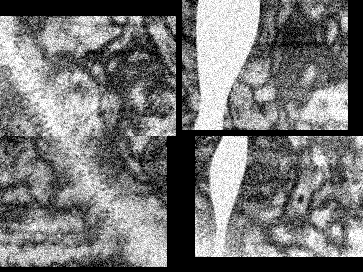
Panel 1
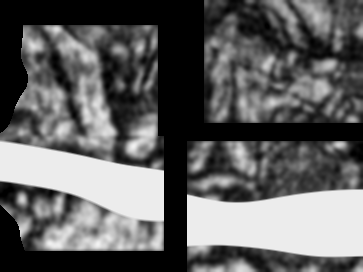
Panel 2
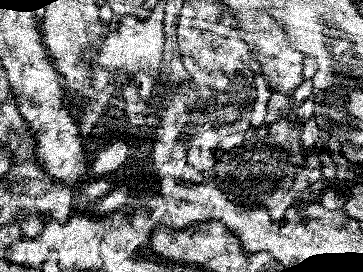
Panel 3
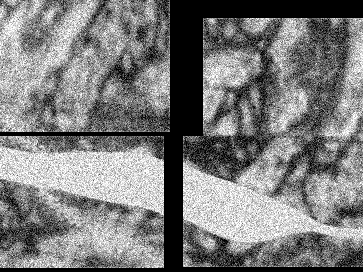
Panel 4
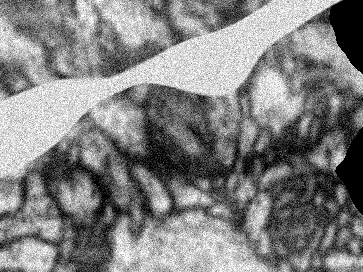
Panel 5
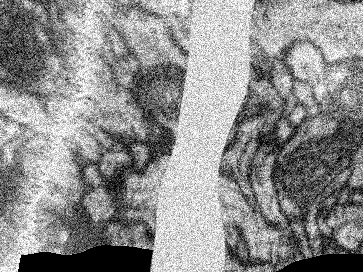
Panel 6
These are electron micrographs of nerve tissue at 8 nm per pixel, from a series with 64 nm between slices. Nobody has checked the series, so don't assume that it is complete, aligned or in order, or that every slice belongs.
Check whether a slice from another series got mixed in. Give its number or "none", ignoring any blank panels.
none

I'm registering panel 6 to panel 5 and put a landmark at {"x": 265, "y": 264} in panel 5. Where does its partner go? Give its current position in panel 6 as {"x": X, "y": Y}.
{"x": 274, "y": 218}

